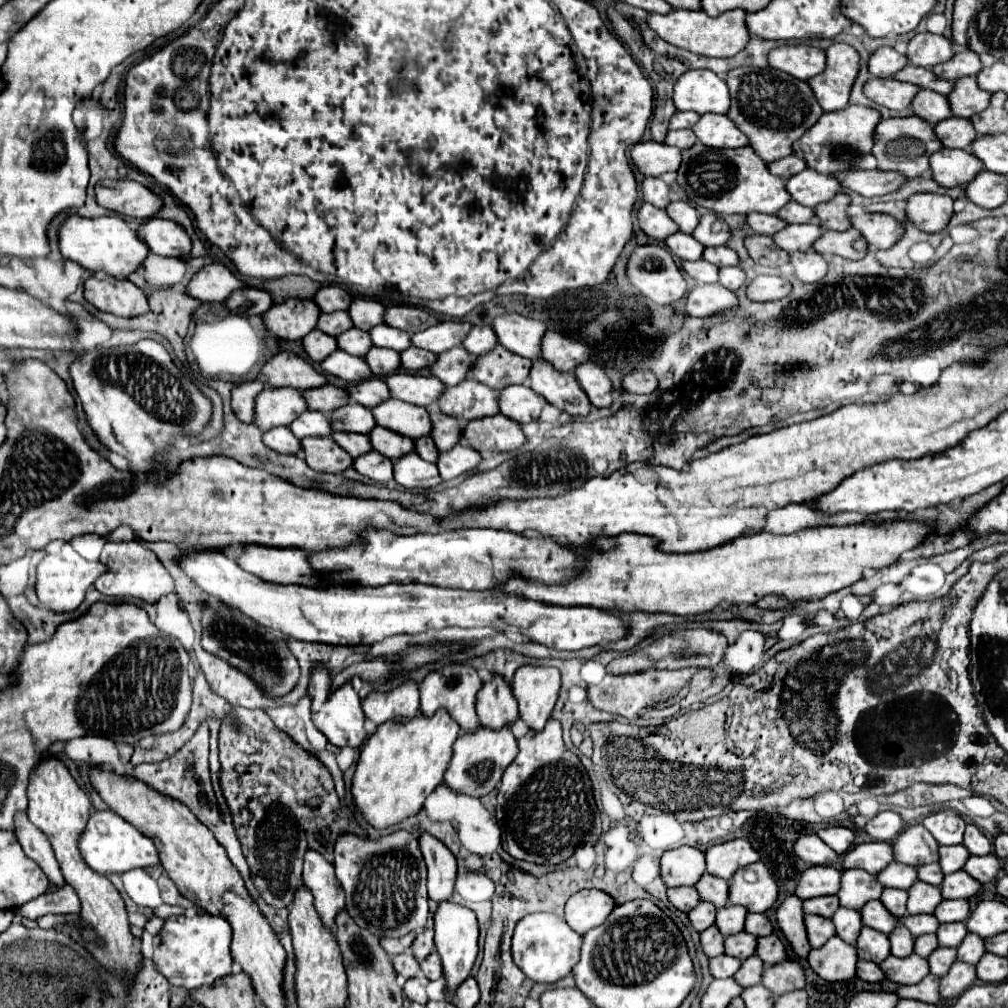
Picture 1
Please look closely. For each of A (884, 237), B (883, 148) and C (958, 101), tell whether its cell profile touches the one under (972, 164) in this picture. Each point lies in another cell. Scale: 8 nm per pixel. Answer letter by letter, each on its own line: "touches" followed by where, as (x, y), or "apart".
A: apart
B: touches (935, 152)
C: apart

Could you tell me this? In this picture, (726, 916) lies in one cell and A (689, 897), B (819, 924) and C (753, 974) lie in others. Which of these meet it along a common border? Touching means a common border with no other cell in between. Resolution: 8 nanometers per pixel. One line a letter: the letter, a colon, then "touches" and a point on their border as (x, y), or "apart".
A: apart
B: apart
C: apart

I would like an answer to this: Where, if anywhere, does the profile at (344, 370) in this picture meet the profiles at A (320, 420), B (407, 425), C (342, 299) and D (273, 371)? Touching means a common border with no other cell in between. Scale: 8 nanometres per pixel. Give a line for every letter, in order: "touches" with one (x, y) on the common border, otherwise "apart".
A: apart
B: apart
C: apart
D: touches (319, 369)

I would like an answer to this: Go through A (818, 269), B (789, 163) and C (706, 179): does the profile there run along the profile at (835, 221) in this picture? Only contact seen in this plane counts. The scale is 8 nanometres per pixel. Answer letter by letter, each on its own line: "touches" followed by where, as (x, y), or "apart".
A: apart
B: apart
C: apart

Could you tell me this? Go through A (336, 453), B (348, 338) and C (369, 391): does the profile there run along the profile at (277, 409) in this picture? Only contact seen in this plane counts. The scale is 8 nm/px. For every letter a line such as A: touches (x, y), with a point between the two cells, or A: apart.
A: apart
B: apart
C: apart

